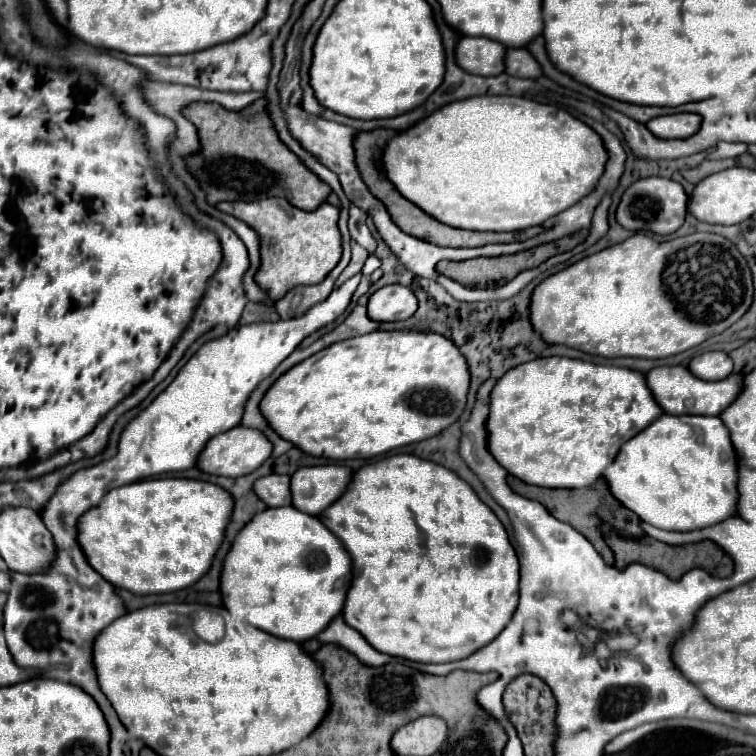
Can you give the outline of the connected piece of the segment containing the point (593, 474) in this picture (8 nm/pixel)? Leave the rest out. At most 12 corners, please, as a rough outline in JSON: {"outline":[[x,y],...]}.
{"outline":[[539,357],[491,389],[517,479],[589,487],[659,405],[645,375]]}

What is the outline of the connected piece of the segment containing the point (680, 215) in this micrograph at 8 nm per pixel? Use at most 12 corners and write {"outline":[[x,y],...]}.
{"outline":[[677,181],[627,187],[615,219],[629,231],[671,235],[687,215]]}

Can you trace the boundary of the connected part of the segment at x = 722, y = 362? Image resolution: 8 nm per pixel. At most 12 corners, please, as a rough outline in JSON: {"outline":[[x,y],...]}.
{"outline":[[723,351],[689,361],[689,371],[703,381],[731,375],[733,361]]}

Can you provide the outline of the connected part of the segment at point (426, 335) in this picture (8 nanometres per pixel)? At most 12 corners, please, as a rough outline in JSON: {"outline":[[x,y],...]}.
{"outline":[[373,331],[283,373],[259,409],[307,455],[371,459],[455,423],[467,361]]}

